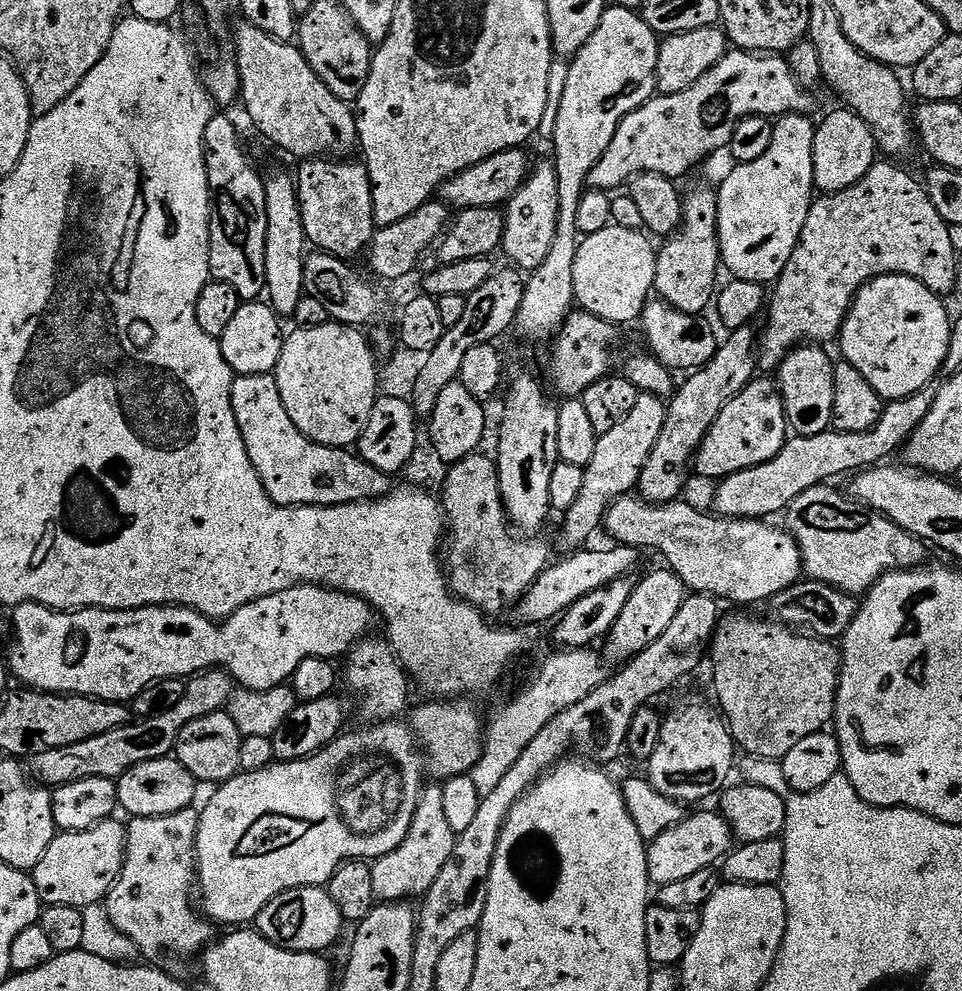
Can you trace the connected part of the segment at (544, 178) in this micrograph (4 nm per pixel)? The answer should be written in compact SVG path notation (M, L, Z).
M551 159L544 160L531 169L524 185L519 188L508 201L504 212L503 255L513 260L521 273L533 272L542 262L546 262L546 254L550 254L550 246L554 246L554 234L558 226L558 178L556 165Z

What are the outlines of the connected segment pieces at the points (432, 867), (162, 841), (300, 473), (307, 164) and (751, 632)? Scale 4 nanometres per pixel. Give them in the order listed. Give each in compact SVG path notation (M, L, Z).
M425 783L420 793L420 801L414 810L414 818L410 822L410 830L406 838L394 851L380 856L372 864L372 877L374 878L374 894L380 902L408 902L416 896L423 898L430 886L434 886L434 878L442 874L442 866L454 854L456 837L454 830L446 822L444 803L442 803L443 783Z
M195 807L187 808L186 810L178 810L178 814L166 814L165 816L137 816L135 818L129 819L126 824L126 835L124 838L124 865L120 867L120 873L118 874L118 878L114 882L114 886L108 892L106 899L103 901L103 905L105 910L110 914L110 922L114 922L114 926L118 926L118 930L122 930L122 934L126 934L126 938L130 938L130 942L134 942L136 944L136 951L139 953L141 957L145 956L145 961L148 962L160 962L156 960L160 960L163 956L192 956L195 954L203 953L204 949L208 947L209 944L213 943L214 935L212 936L212 928L214 929L213 921L205 918L199 911L196 912L192 909L192 888L194 892L194 885L198 880L198 873L196 870L196 835L198 834L198 826L200 825L200 812L197 811Z
M275 375L236 376L232 381L232 405L242 442L246 442L246 454L250 454L258 478L275 504L287 508L329 508L335 504L375 500L392 491L393 477L361 460L355 451L322 446L306 438L306 434L290 422L290 414L286 414L286 406L282 406Z
M308 158L303 161L300 173L295 173L297 198L300 201L302 226L309 241L316 240L315 247L336 256L340 260L355 261L355 256L365 251L378 227L374 218L374 198L368 168L352 158Z
M725 615L721 623L717 624L716 631L712 633L710 652L712 648L712 680L716 683L716 696L720 699L719 711L728 725L732 741L744 756L757 756L763 760L782 762L802 738L810 738L810 734L823 732L833 723L836 714L836 688L840 684L840 648L831 640L822 640L819 636L805 634L800 630L793 630L775 618L768 620L755 620L752 616Z

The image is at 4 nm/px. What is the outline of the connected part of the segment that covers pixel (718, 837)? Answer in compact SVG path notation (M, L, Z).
M719 811L696 812L685 815L670 830L662 830L653 840L647 841L646 870L653 885L678 882L681 878L690 878L698 870L719 865L734 847L732 827L725 822Z

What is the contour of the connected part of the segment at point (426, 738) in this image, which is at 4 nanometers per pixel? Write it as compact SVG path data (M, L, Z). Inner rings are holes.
M460 698L455 702L428 702L421 708L413 707L412 720L420 727L420 744L428 751L428 764L433 777L447 778L471 773L482 755L482 720L471 704L471 699Z

